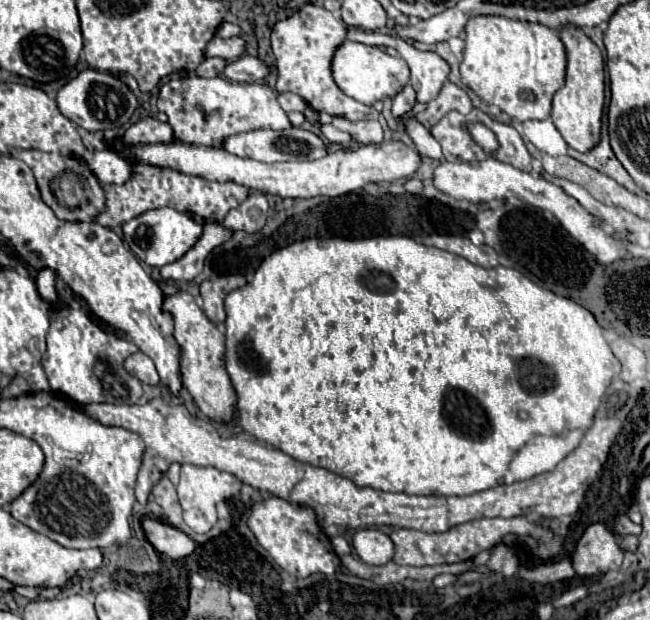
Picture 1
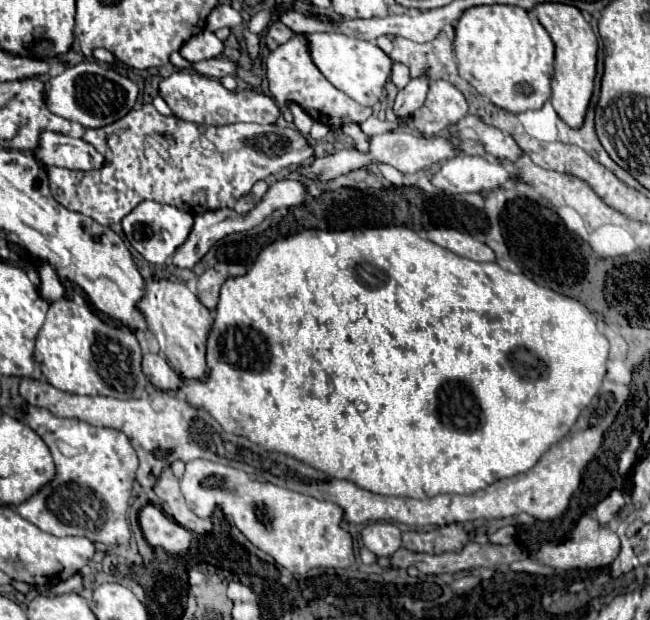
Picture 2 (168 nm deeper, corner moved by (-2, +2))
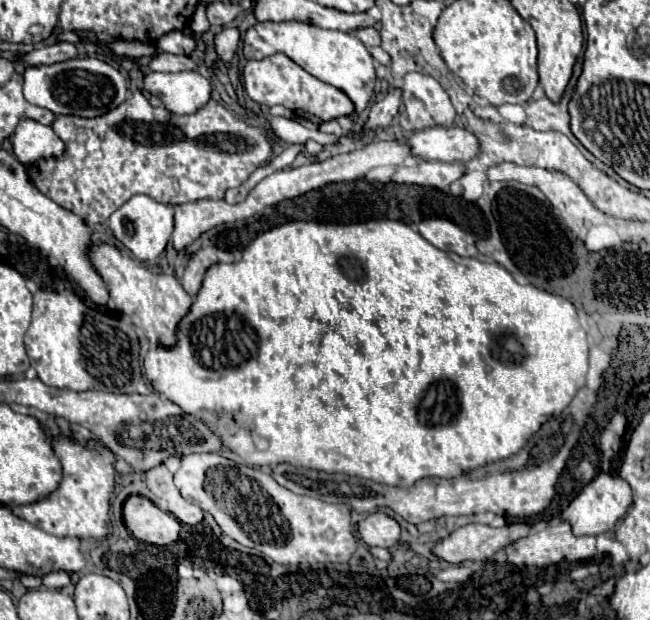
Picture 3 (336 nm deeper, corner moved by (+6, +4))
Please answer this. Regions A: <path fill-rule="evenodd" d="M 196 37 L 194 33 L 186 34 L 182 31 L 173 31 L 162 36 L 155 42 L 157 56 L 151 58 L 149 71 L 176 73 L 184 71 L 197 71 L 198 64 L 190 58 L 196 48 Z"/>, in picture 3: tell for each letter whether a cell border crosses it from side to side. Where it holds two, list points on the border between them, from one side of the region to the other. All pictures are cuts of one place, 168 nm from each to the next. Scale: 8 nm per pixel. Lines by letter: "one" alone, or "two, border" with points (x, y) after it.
A: two, border (158, 52), (163, 50), (169, 53), (189, 56)

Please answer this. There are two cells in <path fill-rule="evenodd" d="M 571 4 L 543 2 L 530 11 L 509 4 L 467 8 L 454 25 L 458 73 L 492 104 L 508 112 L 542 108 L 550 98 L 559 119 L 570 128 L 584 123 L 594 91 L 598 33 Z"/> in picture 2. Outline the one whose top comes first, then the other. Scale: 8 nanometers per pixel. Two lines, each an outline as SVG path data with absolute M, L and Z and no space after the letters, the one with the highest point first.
M543 2L530 9L542 27L548 32L554 43L554 72L551 78L550 102L559 119L563 120L570 128L580 128L584 123L588 103L594 91L596 76L596 54L598 53L598 33L594 24L590 26L583 14L571 4L561 2Z
M509 4L472 6L458 18L454 30L460 77L492 104L519 114L542 108L550 98L555 47L529 11Z

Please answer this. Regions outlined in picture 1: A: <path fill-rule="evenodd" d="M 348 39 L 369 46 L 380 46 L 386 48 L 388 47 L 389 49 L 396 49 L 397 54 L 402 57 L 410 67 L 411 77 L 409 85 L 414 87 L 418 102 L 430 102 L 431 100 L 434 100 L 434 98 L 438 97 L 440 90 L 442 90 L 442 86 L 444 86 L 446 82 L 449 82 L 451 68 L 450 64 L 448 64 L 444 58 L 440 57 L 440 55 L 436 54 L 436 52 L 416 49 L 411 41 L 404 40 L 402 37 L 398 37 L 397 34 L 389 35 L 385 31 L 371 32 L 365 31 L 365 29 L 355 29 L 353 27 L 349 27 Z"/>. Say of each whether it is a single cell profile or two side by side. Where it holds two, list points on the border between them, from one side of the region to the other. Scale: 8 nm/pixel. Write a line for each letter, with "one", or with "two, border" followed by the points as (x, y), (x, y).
A: one

